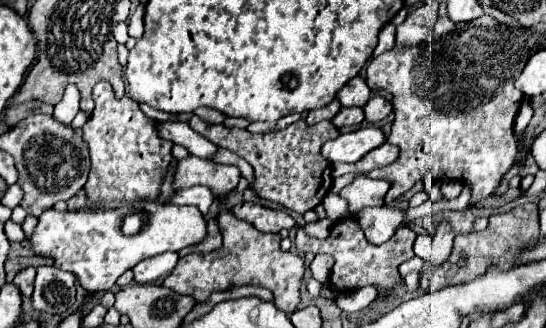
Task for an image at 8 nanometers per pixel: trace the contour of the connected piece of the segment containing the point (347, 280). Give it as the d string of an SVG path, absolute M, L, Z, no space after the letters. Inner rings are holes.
M346 219L346 221L338 221L332 225L330 237L328 239L314 239L310 235L304 233L304 229L300 227L294 239L294 245L298 247L298 251L306 253L328 253L334 257L334 267L332 267L332 277L330 277L330 285L338 291L338 293L352 293L358 291L364 285L376 285L380 291L384 289L392 289L400 283L400 273L398 273L398 265L410 257L414 257L412 245L414 245L416 233L410 227L402 227L398 229L386 243L382 245L372 245L366 241L360 225L356 223L356 219Z

